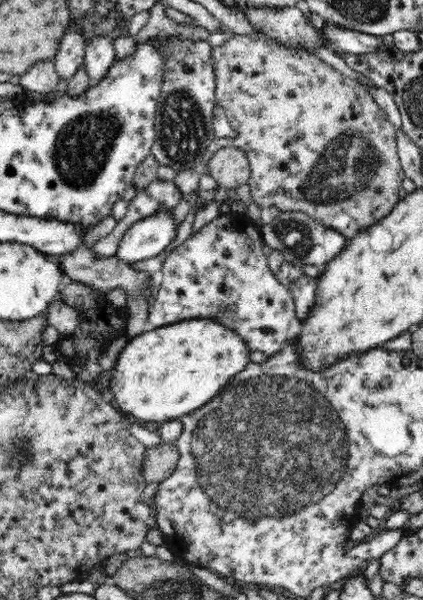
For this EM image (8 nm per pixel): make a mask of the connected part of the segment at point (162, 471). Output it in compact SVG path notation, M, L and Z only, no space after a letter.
M161 442L146 449L142 467L146 484L165 481L177 469L179 461L177 442Z

